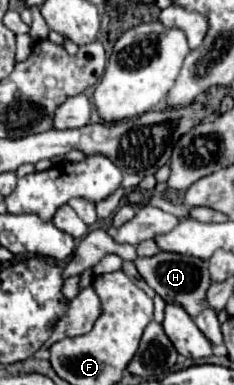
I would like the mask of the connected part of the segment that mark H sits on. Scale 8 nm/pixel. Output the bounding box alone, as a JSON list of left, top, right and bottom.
[135,253,211,319]

